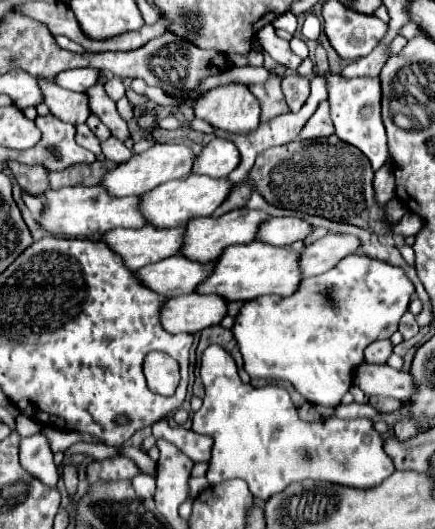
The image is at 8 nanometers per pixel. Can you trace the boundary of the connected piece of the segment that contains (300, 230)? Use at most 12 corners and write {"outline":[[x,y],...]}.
{"outline":[[270,217],[256,239],[276,247],[304,241],[314,225],[300,217]]}

